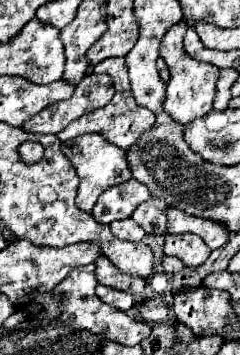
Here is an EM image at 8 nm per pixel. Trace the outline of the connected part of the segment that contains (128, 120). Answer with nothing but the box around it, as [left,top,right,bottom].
[57,58,155,150]

